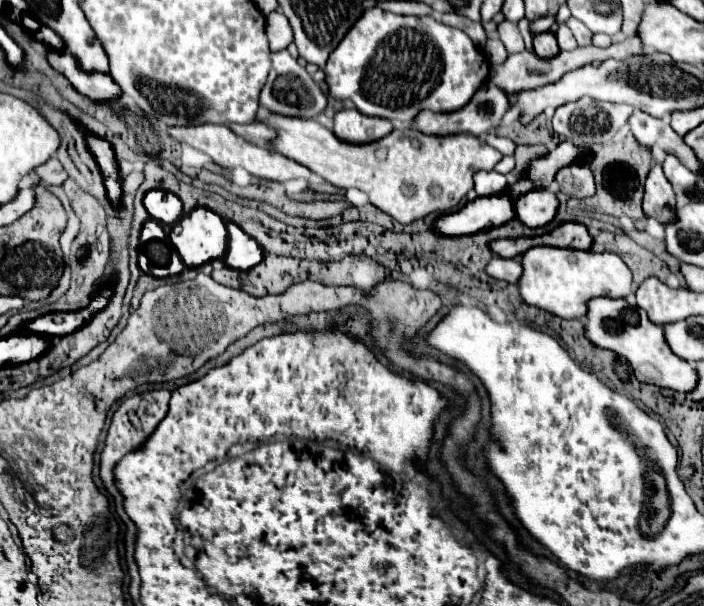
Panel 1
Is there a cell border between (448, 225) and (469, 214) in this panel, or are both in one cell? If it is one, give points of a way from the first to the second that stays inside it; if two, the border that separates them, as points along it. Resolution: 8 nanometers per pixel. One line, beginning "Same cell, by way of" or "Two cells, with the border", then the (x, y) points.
Same cell, by way of (460, 223)

